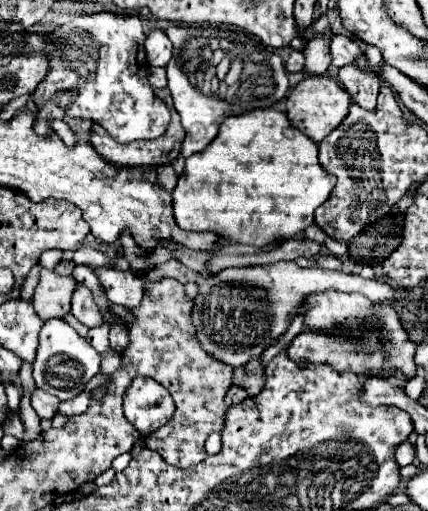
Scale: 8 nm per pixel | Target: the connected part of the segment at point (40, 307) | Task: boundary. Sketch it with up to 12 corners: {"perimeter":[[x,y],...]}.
{"perimeter":[[41,270],[33,306],[43,320],[65,318],[73,276]]}

